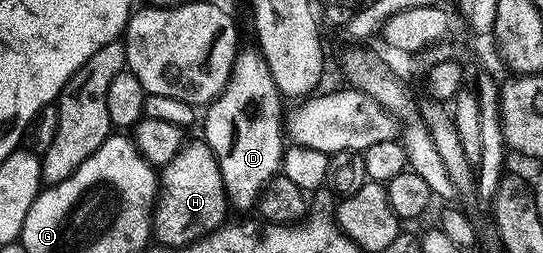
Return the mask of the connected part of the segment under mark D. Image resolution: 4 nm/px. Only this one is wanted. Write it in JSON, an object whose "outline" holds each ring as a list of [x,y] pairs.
{"outline":[[[239,48],[238,58],[234,61],[234,74],[225,92],[205,110],[206,113],[206,138],[205,144],[214,153],[218,161],[220,175],[224,179],[224,191],[229,208],[250,209],[259,204],[260,198],[265,193],[267,186],[279,176],[282,167],[282,154],[284,144],[284,98],[279,93],[276,83],[272,79],[272,71],[268,63],[262,58],[257,48]]]}

